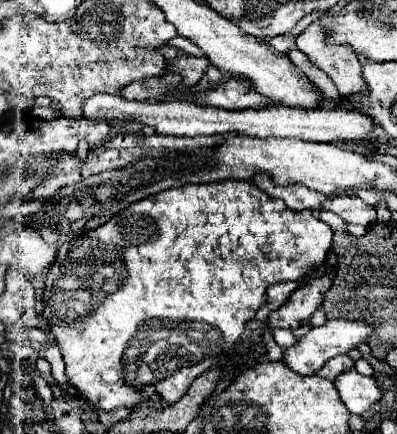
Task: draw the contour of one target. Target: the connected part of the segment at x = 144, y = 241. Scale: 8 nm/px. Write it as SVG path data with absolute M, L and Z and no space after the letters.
M223 180L213 184L189 184L177 190L165 190L165 194L153 194L153 198L143 198L133 206L121 210L105 226L97 226L97 230L87 230L81 238L73 238L73 242L61 244L59 254L45 276L45 292L43 292L43 312L45 332L49 340L61 350L65 360L67 386L75 388L77 400L83 402L83 414L95 412L113 412L117 408L139 410L141 404L147 404L149 410L161 412L165 406L177 402L189 388L189 384L205 374L209 368L217 366L221 358L229 354L233 344L241 338L251 322L257 316L257 310L267 302L267 286L287 280L303 280L309 272L319 268L331 250L333 230L319 218L313 216L311 210L289 210L285 202L269 198L265 192L255 188L247 180Z

